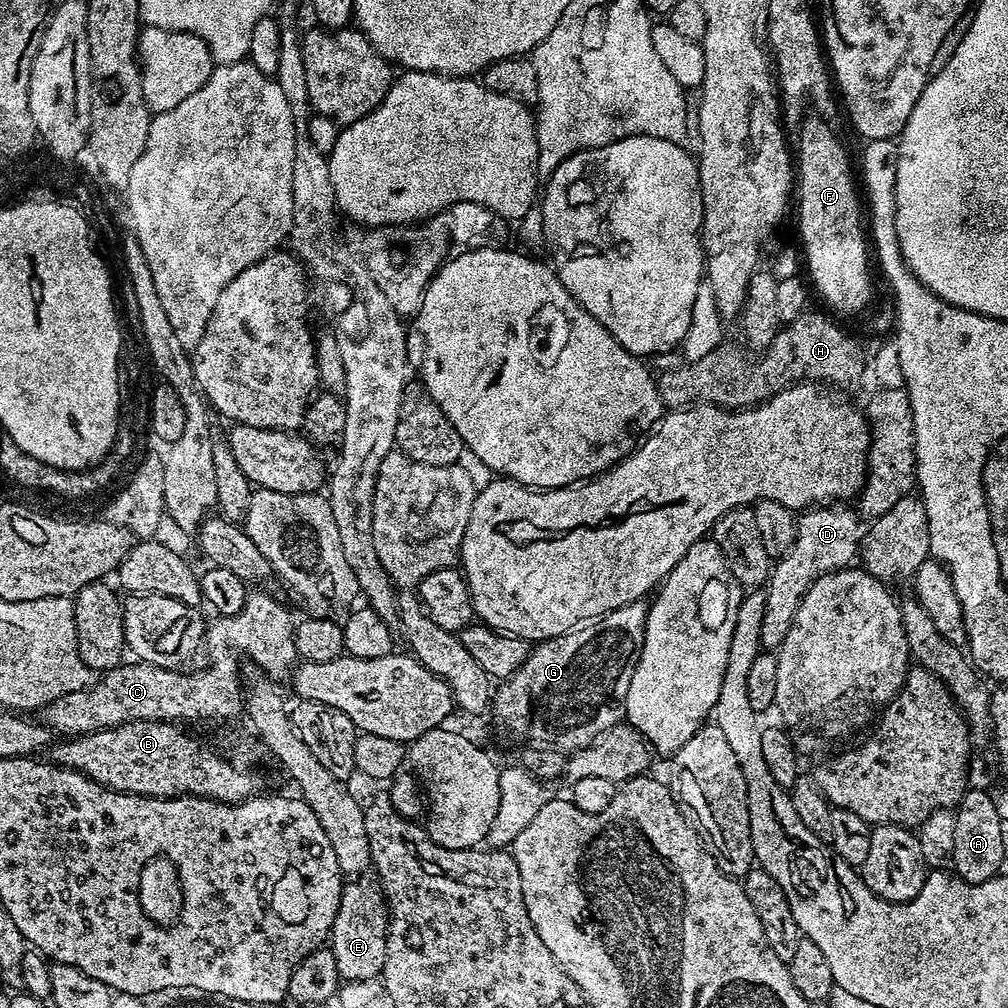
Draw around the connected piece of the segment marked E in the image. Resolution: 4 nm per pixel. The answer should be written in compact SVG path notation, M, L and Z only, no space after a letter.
M356 880L343 885L338 914L334 918L330 947L341 981L372 982L384 971L388 941L388 906L375 883Z

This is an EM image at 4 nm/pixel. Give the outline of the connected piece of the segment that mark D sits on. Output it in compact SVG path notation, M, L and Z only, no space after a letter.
M812 506L801 515L796 522L796 540L792 547L784 555L775 561L774 567L766 581L766 614L762 614L762 638L761 645L768 650L779 649L780 644L786 638L790 626L794 622L794 614L802 602L802 598L808 592L808 587L812 581L821 574L831 572L837 568L849 565L858 556L858 548L862 539L861 517L851 512L848 508L836 508L840 506Z

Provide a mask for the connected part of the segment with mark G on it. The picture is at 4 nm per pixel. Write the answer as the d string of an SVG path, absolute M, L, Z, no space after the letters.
M636 600L598 620L555 636L553 640L539 641L529 651L524 665L513 676L507 677L501 688L499 685L495 689L490 705L491 715L496 715L497 722L516 740L529 740L535 746L555 746L564 754L592 747L592 743L604 732L625 719L626 690L630 690L634 666L638 666L642 658L648 611L649 605L644 600Z

